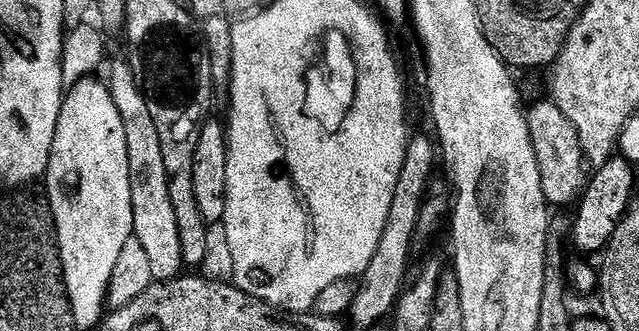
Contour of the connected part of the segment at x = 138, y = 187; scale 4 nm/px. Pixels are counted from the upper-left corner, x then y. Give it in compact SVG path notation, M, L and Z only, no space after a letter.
M120 59L113 63L108 84L126 136L131 208L134 212L133 238L146 250L151 277L155 282L177 279L183 272L184 259L178 234L178 221L175 220L174 207L170 202L168 170L165 157L162 155L157 126L127 60Z

